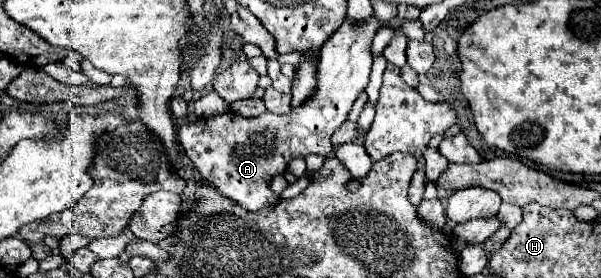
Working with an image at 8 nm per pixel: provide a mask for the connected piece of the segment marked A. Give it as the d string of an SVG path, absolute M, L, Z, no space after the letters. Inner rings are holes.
M378 17L366 21L346 19L344 25L324 43L320 49L320 63L316 73L316 93L310 101L292 109L286 115L262 113L254 119L240 117L238 113L224 113L214 117L202 117L192 125L182 125L178 131L180 143L186 155L192 159L202 179L214 185L222 195L236 201L246 211L258 211L274 207L278 197L270 193L270 177L282 175L286 165L294 157L306 157L310 153L330 155L332 133L346 121L358 95L366 89L372 67L372 39L380 27L402 31L408 39L424 41L424 29L420 19L392 17L388 23Z

